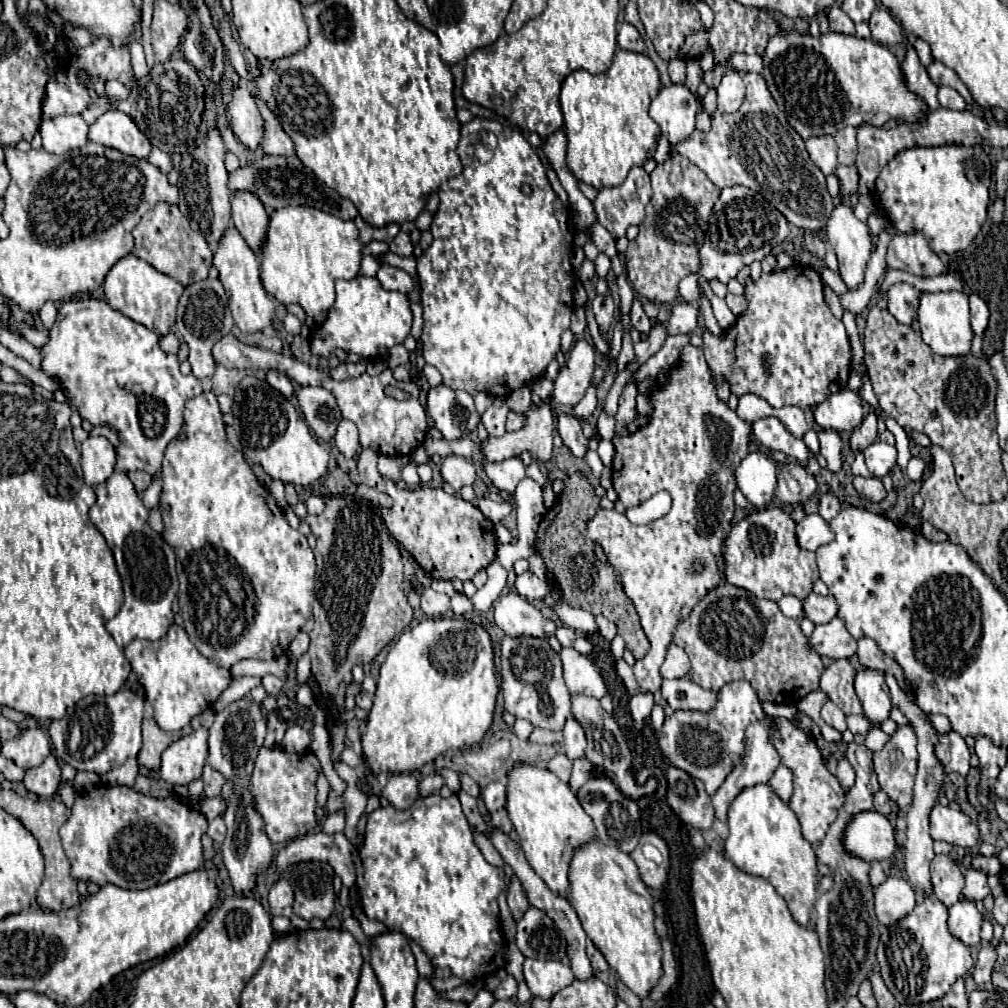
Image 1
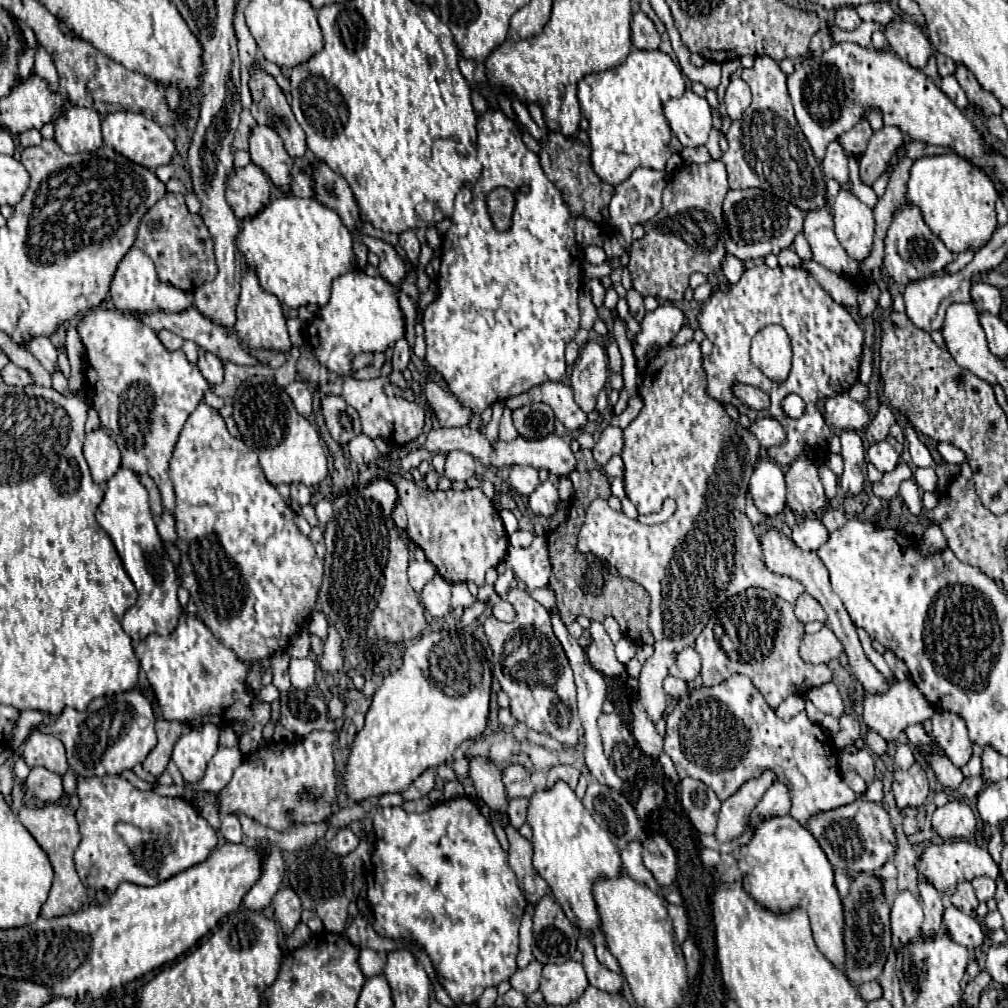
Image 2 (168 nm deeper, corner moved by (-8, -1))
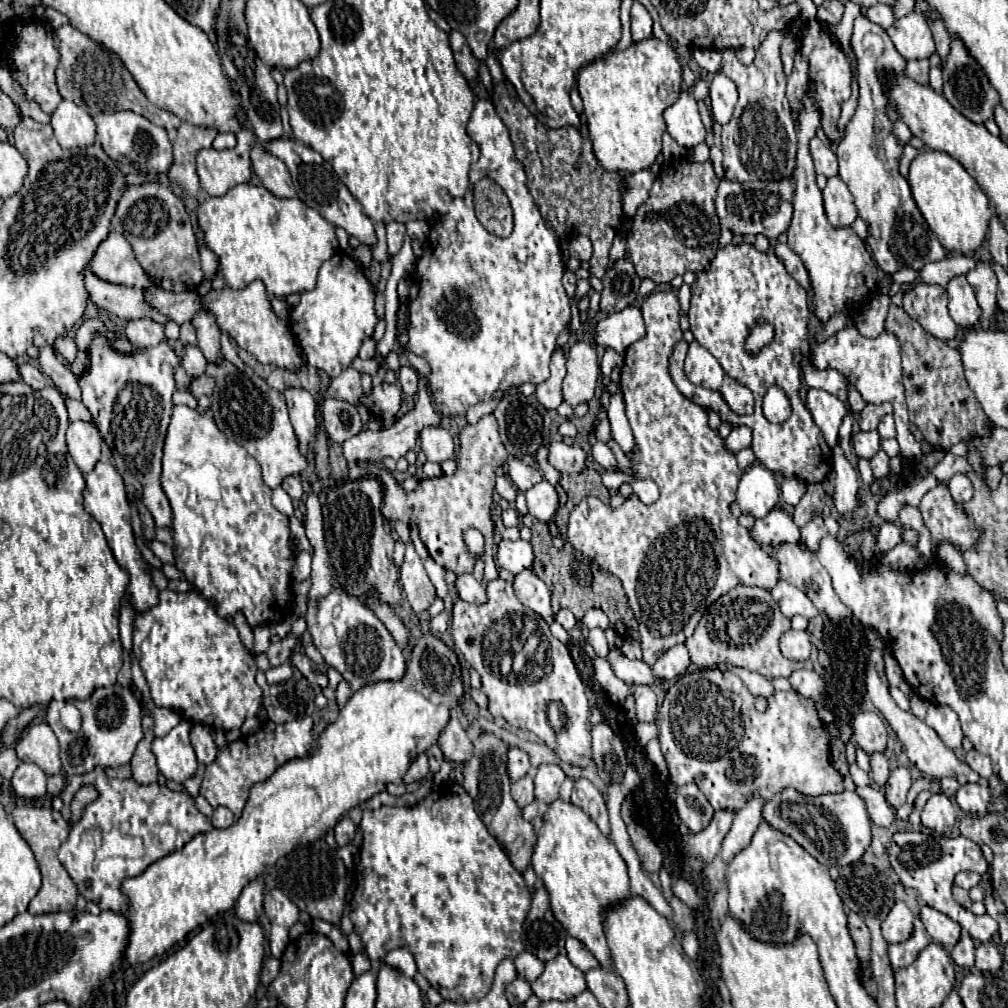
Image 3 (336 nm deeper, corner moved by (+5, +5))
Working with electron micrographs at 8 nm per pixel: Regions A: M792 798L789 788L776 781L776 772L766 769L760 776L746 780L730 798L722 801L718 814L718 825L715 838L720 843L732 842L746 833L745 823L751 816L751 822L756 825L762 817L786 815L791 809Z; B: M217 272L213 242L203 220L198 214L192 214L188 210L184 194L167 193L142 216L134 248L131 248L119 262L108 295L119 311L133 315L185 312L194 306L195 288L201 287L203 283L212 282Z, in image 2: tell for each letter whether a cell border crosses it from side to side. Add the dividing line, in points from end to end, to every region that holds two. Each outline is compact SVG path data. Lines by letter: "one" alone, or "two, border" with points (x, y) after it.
A: two, border (776, 781), (764, 792), (751, 811), (751, 815)
B: two, border (134, 247), (140, 249), (154, 263), (157, 276), (162, 281), (193, 293)

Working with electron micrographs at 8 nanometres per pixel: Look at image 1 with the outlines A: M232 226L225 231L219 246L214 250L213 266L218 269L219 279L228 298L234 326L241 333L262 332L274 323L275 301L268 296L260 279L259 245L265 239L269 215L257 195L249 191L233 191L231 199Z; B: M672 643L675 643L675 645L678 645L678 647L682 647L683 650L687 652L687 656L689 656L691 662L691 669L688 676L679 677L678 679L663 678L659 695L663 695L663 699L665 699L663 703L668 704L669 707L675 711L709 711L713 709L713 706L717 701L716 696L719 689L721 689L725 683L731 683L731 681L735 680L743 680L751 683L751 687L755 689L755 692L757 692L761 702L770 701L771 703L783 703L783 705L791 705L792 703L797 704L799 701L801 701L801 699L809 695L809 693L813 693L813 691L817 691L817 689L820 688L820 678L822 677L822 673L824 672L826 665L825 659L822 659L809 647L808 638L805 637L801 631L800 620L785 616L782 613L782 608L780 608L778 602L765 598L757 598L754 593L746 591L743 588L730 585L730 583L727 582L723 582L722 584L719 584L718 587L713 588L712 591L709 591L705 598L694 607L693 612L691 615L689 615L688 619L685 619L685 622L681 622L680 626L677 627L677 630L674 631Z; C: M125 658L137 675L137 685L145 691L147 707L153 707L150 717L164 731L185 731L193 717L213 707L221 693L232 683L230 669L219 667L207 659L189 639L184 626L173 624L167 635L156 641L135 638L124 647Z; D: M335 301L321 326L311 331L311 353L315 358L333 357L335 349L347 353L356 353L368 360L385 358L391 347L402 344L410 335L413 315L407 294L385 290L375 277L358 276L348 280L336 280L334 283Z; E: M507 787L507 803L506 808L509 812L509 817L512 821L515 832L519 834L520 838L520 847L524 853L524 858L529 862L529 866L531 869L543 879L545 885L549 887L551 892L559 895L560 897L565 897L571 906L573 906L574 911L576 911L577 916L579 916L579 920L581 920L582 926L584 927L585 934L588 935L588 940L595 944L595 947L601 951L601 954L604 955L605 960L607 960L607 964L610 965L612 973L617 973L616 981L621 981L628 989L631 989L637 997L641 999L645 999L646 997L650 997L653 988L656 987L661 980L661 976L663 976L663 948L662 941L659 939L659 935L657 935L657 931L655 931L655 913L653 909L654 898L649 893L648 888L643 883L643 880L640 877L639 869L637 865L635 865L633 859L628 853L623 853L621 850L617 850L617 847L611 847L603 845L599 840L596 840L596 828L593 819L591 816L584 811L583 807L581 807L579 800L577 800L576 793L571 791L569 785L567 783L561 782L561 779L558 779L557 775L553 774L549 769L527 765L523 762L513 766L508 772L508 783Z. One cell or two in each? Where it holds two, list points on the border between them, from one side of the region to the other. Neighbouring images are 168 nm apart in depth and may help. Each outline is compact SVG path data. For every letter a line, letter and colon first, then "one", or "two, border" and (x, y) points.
A: two, border (232, 226), (236, 228), (240, 236), (257, 254)
B: two, border (689, 675), (700, 686), (716, 693)
C: one
D: one
E: two, border (596, 840), (581, 846), (572, 856), (568, 871), (569, 892), (566, 897)

